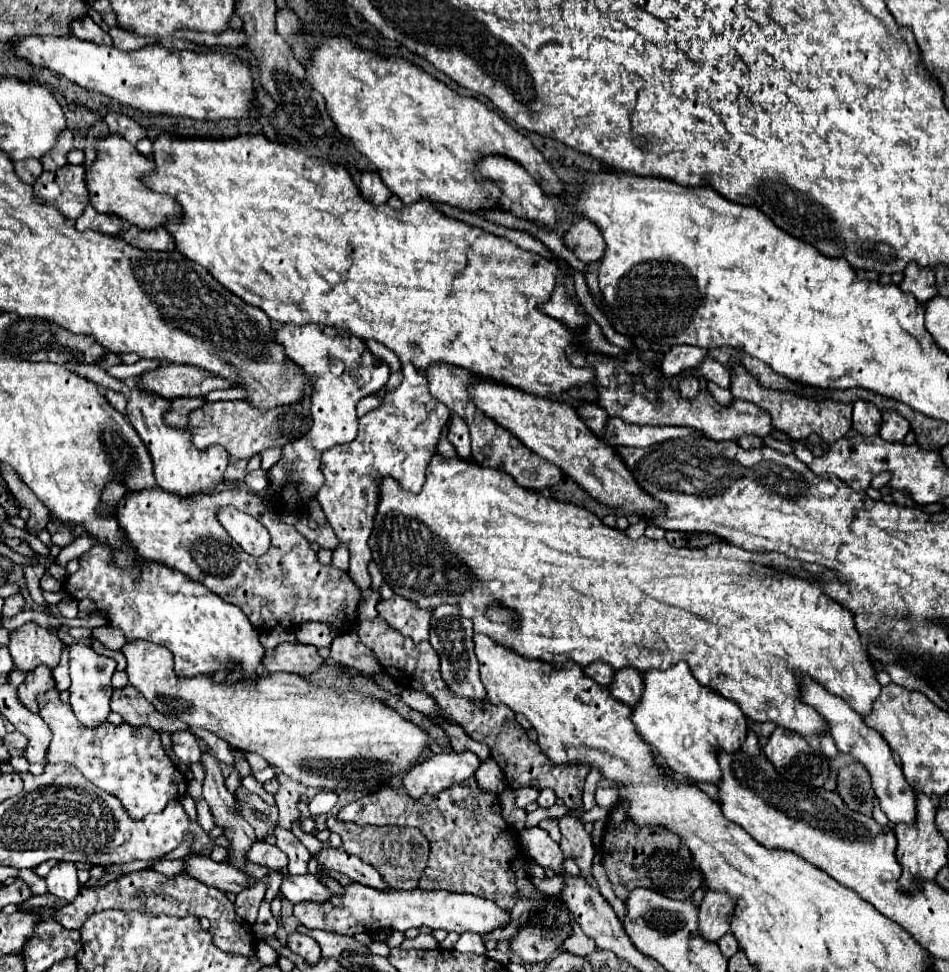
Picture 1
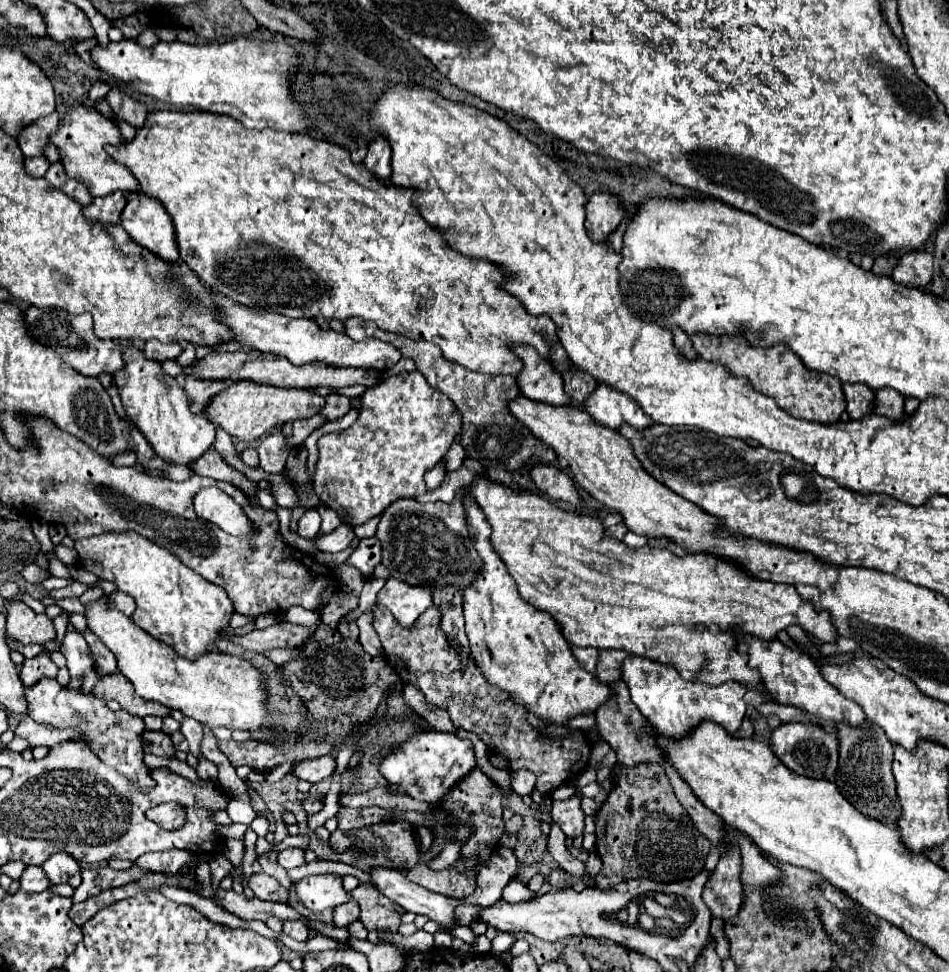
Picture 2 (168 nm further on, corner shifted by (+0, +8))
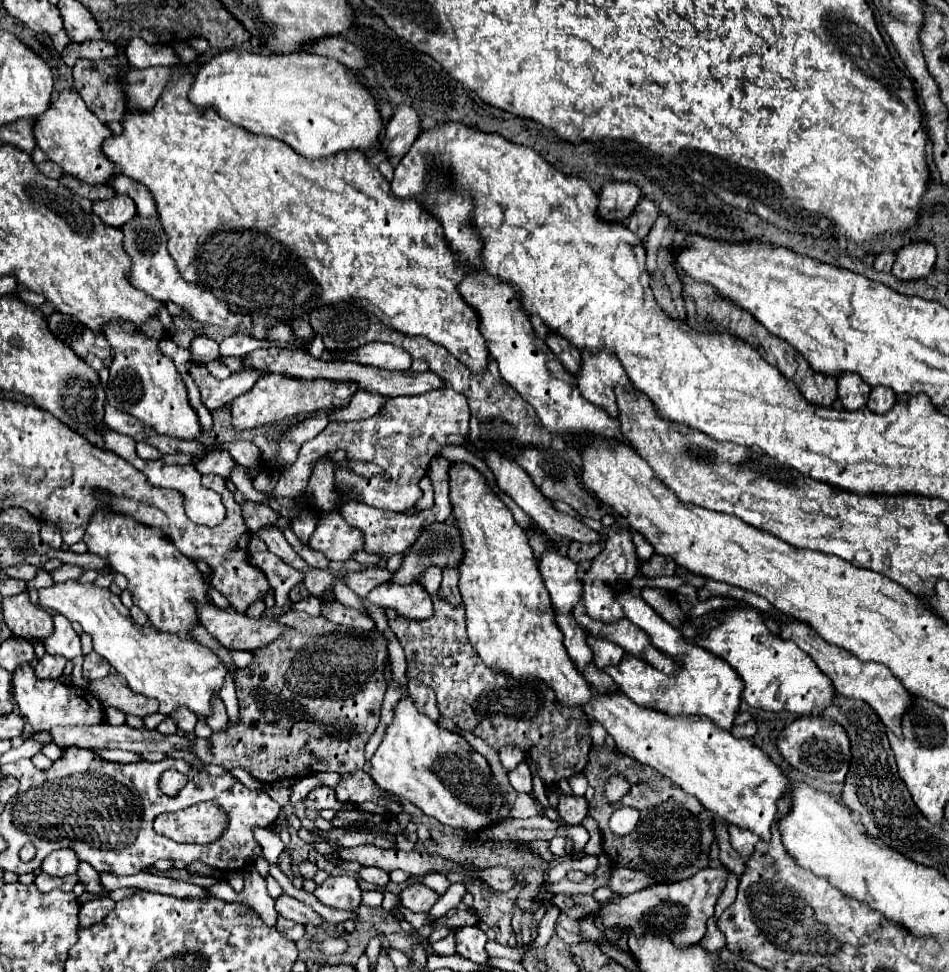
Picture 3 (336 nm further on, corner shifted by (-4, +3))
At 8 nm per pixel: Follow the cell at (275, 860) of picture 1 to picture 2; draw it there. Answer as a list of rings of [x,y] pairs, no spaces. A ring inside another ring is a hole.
[[[286,848],[278,854],[278,864],[288,868],[296,868],[304,864],[304,850],[302,848]]]

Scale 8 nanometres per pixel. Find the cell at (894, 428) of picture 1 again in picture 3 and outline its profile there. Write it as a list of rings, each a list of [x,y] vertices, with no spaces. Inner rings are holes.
[[[872,387],[866,407],[874,413],[886,413],[896,403],[896,395],[890,387]]]

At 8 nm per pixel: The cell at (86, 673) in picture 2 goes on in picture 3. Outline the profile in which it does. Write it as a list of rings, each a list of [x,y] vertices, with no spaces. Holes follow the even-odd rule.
[[[54,615],[54,633],[46,639],[42,639],[46,653],[50,655],[64,655],[66,659],[74,659],[76,655],[82,655],[80,649],[80,637],[74,633],[70,621],[64,615]]]

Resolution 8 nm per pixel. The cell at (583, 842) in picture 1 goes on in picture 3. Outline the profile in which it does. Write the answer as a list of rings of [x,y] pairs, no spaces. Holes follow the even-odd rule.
[[[560,795],[558,813],[566,823],[578,825],[578,823],[582,823],[582,819],[588,813],[588,801],[578,795]]]

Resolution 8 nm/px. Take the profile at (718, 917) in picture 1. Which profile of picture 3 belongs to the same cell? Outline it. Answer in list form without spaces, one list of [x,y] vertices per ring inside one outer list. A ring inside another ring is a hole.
[[[728,825],[728,833],[730,833],[730,845],[740,853],[740,857],[744,861],[748,861],[754,851],[754,845],[760,837],[756,837],[752,831],[748,831],[744,827],[736,827],[736,825]]]

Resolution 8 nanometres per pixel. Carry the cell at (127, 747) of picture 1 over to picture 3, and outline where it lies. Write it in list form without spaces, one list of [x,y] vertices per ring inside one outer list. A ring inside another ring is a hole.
[[[24,663],[12,673],[12,687],[14,687],[14,699],[18,703],[20,715],[28,719],[34,733],[50,731],[56,725],[90,725],[90,723],[102,723],[104,711],[100,701],[82,687],[62,685],[62,681],[52,679],[38,679],[34,675],[34,669]]]

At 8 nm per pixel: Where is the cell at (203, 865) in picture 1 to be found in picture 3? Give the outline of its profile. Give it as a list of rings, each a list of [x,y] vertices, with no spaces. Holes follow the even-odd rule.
[[[282,895],[276,899],[276,911],[286,917],[286,919],[292,919],[296,923],[302,923],[302,925],[314,925],[314,927],[322,927],[324,925],[324,919],[310,907],[306,907],[304,903],[292,899],[290,895]]]

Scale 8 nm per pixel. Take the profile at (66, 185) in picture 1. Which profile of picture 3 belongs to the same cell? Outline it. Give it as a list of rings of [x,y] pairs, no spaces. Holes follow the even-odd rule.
[[[100,185],[100,187],[94,187],[86,197],[94,201],[94,199],[110,199],[112,195],[114,195],[114,189],[110,185]]]

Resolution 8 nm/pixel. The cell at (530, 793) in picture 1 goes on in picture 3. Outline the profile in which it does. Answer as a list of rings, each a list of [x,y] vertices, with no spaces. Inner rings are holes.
[[[524,761],[516,769],[512,769],[508,773],[508,779],[510,779],[510,785],[518,793],[530,793],[532,791],[532,775],[530,775],[530,769],[528,769],[528,765]]]

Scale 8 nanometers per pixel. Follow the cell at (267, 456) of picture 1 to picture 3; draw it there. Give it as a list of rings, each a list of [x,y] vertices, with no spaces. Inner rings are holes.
[[[358,391],[350,405],[344,407],[342,411],[332,413],[332,421],[360,421],[360,419],[368,419],[372,415],[376,415],[380,411],[380,407],[386,403],[386,397],[376,395],[376,393],[368,393],[368,391]]]

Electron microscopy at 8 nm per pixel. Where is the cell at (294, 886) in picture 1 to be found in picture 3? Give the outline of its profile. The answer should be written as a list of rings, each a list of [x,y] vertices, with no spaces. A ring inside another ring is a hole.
[[[336,875],[336,877],[328,877],[322,885],[318,885],[314,895],[326,907],[356,911],[362,899],[362,889],[358,887],[358,881],[354,877]]]

